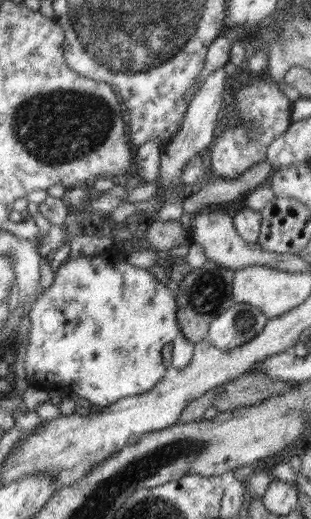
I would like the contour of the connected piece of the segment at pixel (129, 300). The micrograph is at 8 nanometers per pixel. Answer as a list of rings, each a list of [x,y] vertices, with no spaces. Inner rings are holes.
[[[102,252],[90,257],[84,256],[63,262],[55,273],[54,282],[49,286],[45,293],[38,293],[29,308],[29,319],[31,319],[31,334],[29,334],[29,344],[24,360],[24,367],[27,371],[28,384],[49,393],[62,390],[76,394],[81,399],[87,400],[96,409],[109,407],[114,402],[125,397],[133,397],[150,391],[164,377],[167,362],[176,369],[186,367],[192,359],[194,353],[194,343],[189,342],[180,331],[179,321],[176,316],[177,302],[171,294],[167,285],[161,283],[147,269],[137,268],[127,261],[127,255],[121,252],[113,254],[107,253],[103,256]]]

